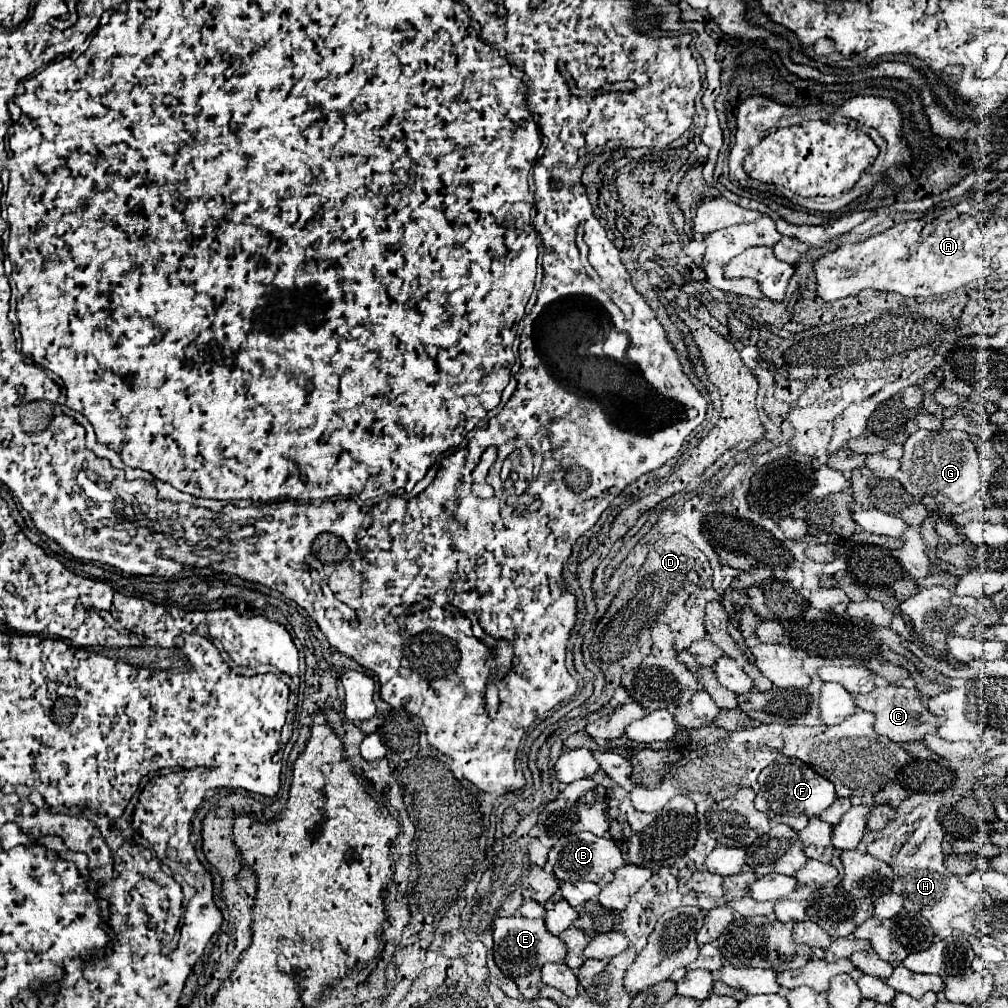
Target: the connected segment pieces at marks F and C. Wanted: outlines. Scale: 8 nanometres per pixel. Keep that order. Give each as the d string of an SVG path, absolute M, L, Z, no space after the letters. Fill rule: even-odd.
M781 755L777 761L767 765L759 773L759 787L761 789L755 797L755 807L759 811L763 811L771 821L785 823L785 825L793 827L795 831L801 831L803 827L807 827L807 819L811 815L815 815L815 817L821 815L837 799L835 787L831 781L827 781L825 777L815 773L811 767L807 767L807 763L785 757L785 755Z
M889 685L889 687L875 687L871 693L865 695L855 695L855 705L871 711L875 715L875 731L879 735L889 737L891 741L897 743L911 743L911 741L921 741L925 735L933 735L939 729L939 719L927 711L927 705L923 701L923 693L913 687L899 687L899 685Z

